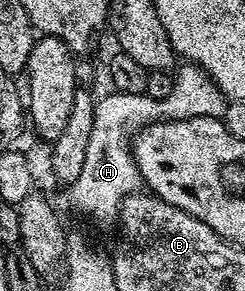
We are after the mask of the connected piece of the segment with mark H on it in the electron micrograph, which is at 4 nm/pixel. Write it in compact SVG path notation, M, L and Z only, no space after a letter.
M192 63L180 66L179 76L174 80L173 90L167 99L156 101L144 95L109 91L105 98L97 101L95 123L91 123L91 139L87 142L87 160L83 162L83 172L73 180L71 186L78 211L97 221L104 217L116 218L123 198L142 188L141 173L137 170L130 141L131 135L137 130L157 121L186 121L192 117L221 119L229 104L220 87Z

